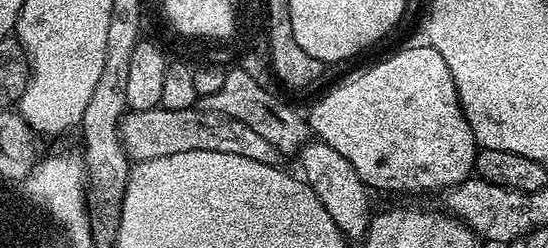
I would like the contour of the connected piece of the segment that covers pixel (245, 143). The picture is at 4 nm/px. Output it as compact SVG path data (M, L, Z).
M156 106L153 110L129 110L121 119L120 138L126 153L134 163L150 162L159 156L175 156L175 152L231 152L235 156L247 156L247 160L259 160L259 164L268 166L281 166L283 162L283 156L277 151L275 144L270 144L263 136L259 136L255 128L226 114L200 108L168 110Z

